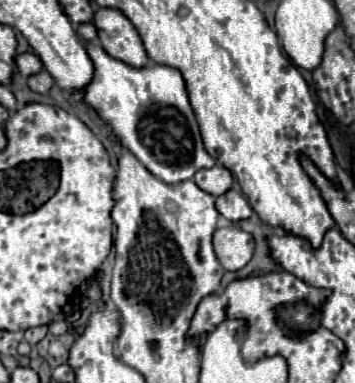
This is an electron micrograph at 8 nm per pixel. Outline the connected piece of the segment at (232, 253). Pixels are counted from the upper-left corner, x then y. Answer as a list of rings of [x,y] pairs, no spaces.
[[[229,225],[215,231],[213,247],[223,269],[239,271],[249,263],[255,243],[253,237],[245,233],[239,225]]]

